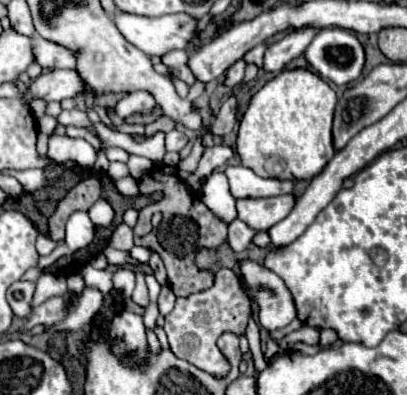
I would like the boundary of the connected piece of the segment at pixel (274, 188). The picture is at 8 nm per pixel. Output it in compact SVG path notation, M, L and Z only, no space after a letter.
M226 166L224 174L230 182L234 198L268 198L280 194L294 194L294 182L278 178L262 178L246 166Z

